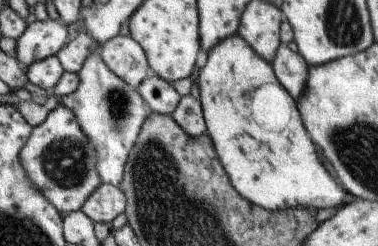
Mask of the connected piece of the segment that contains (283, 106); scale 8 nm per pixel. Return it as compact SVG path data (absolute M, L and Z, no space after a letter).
M232 34L205 52L194 80L198 84L206 133L212 139L217 158L225 172L229 174L229 178L233 178L231 182L234 189L243 198L265 210L283 210L293 206L313 206L315 210L319 210L345 204L345 190L323 170L313 143L302 125L296 102L279 84L272 66L254 53L249 43L239 34Z

